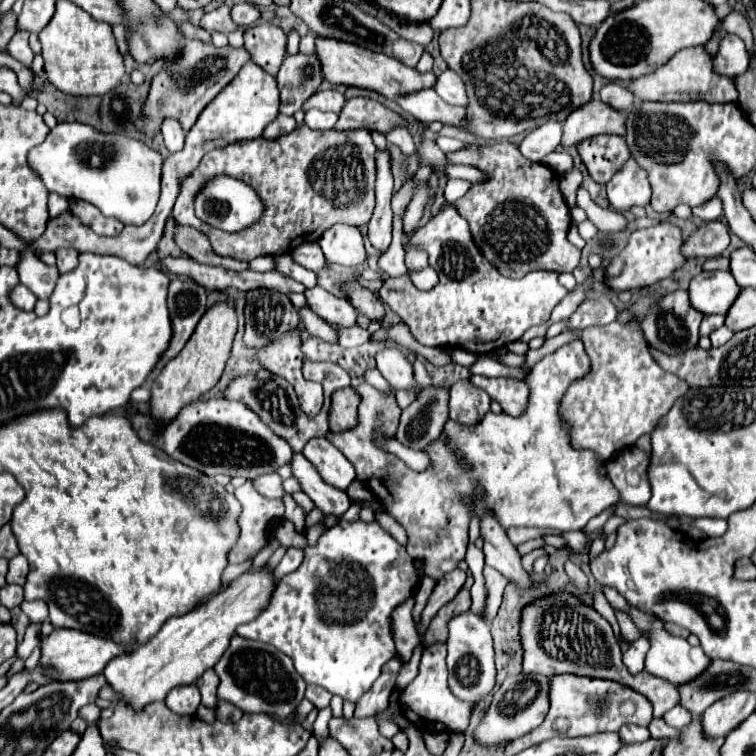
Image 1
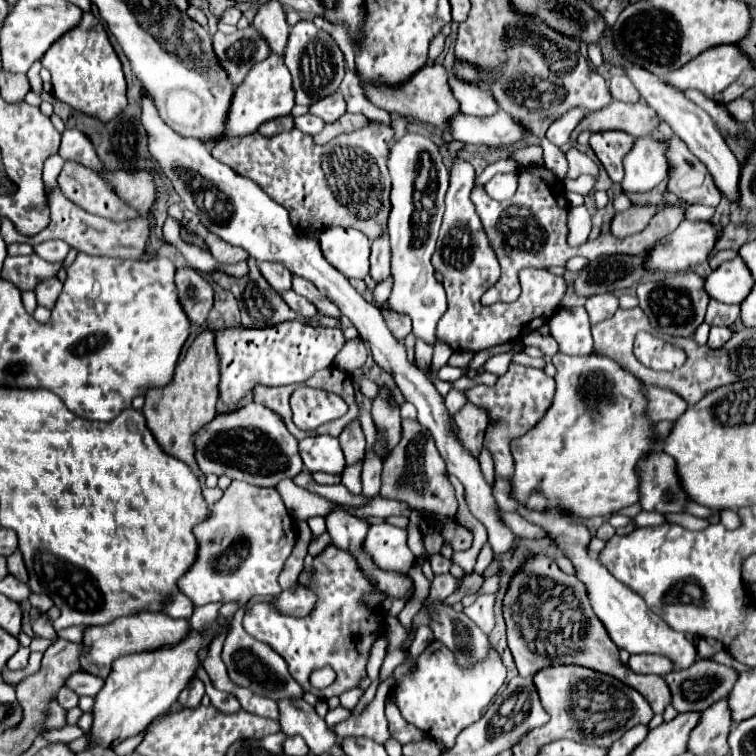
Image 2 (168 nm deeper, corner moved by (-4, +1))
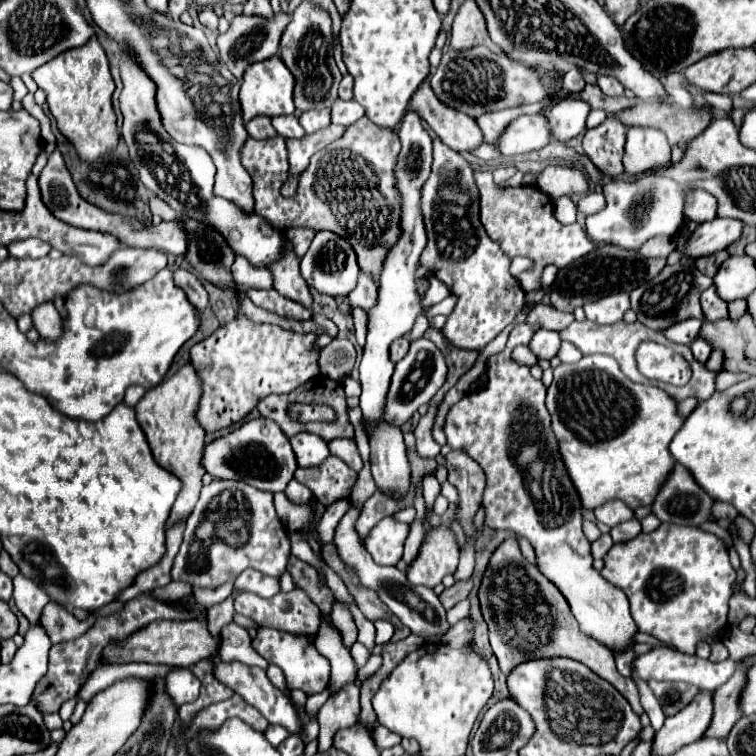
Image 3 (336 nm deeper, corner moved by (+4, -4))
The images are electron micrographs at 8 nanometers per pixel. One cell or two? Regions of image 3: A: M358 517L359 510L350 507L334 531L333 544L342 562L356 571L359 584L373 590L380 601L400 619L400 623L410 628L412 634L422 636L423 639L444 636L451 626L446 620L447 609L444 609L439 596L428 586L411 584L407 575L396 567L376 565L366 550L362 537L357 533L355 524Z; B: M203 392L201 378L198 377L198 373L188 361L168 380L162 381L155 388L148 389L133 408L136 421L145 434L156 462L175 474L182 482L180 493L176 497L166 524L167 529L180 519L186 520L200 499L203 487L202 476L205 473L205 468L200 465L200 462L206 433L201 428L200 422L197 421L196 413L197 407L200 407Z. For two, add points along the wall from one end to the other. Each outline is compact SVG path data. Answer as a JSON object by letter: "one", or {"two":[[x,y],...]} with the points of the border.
{"A":"one","B":"one"}

